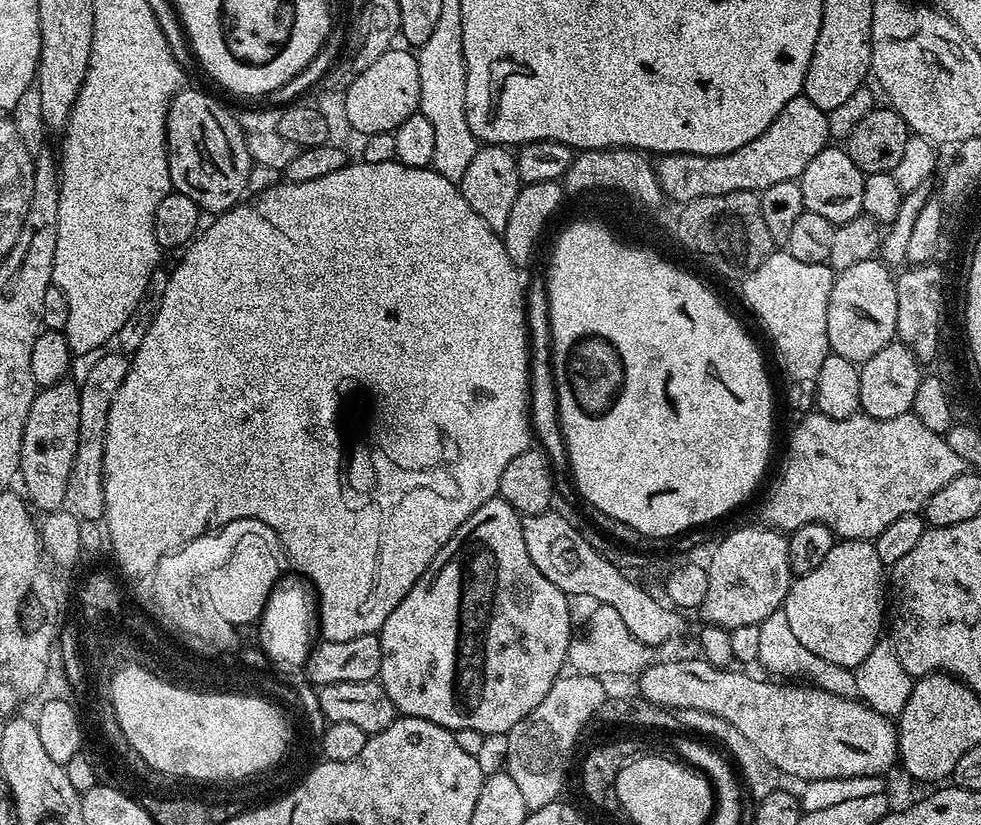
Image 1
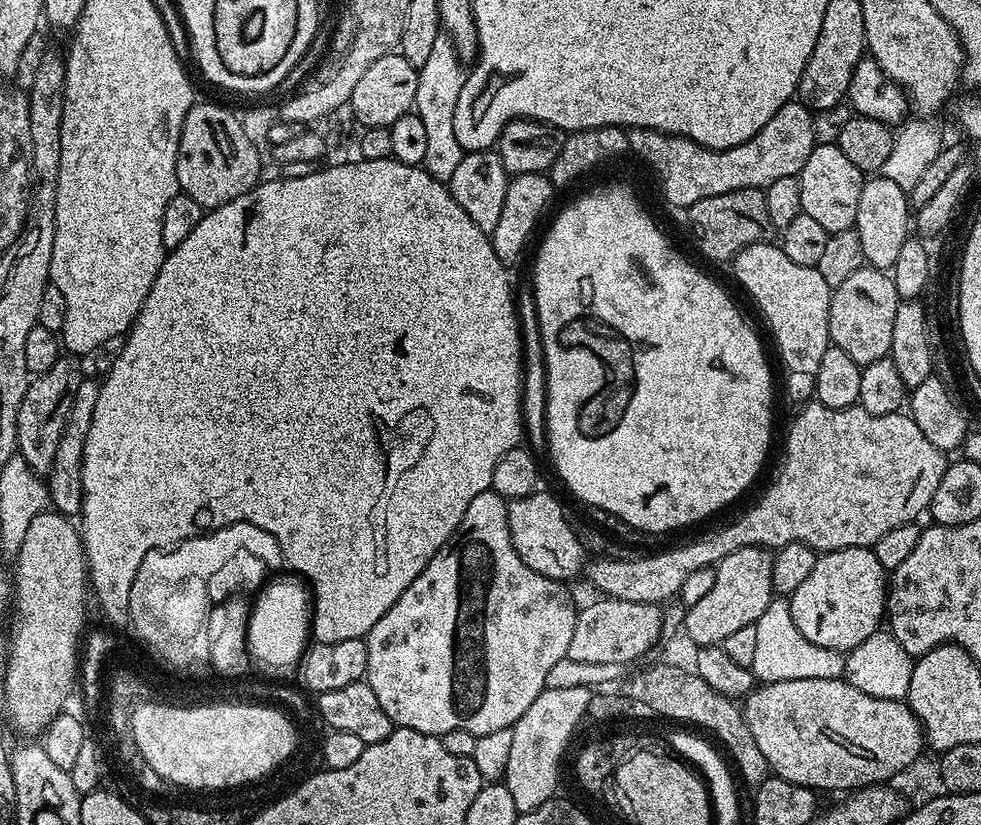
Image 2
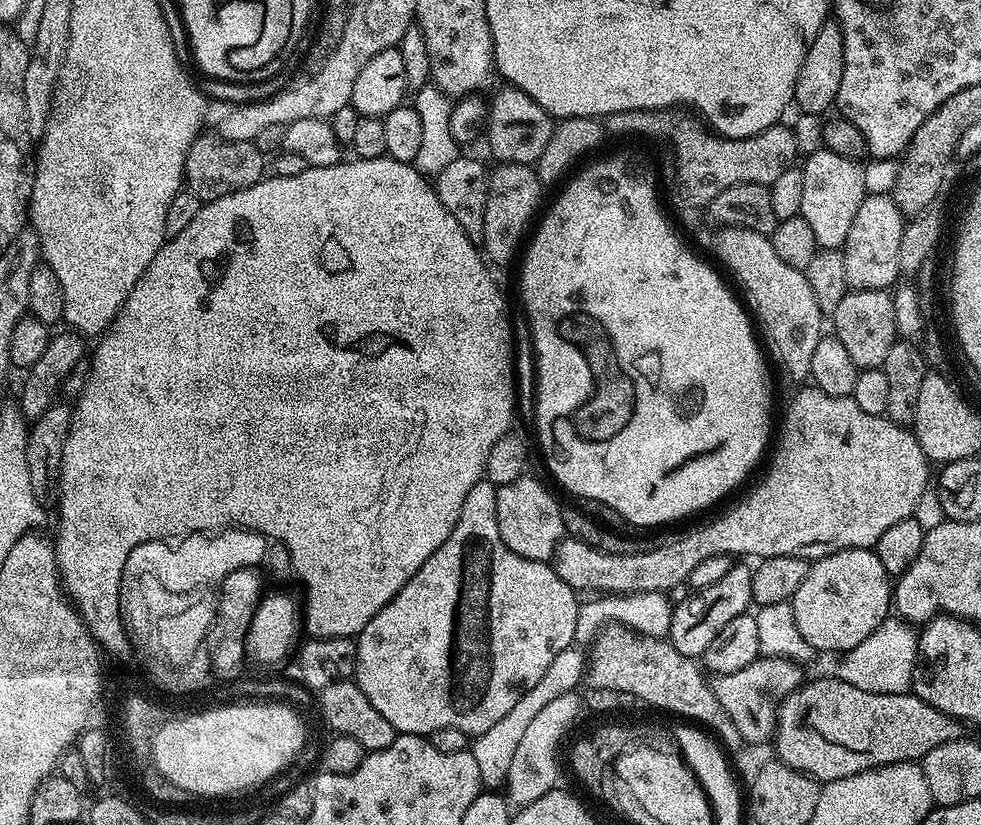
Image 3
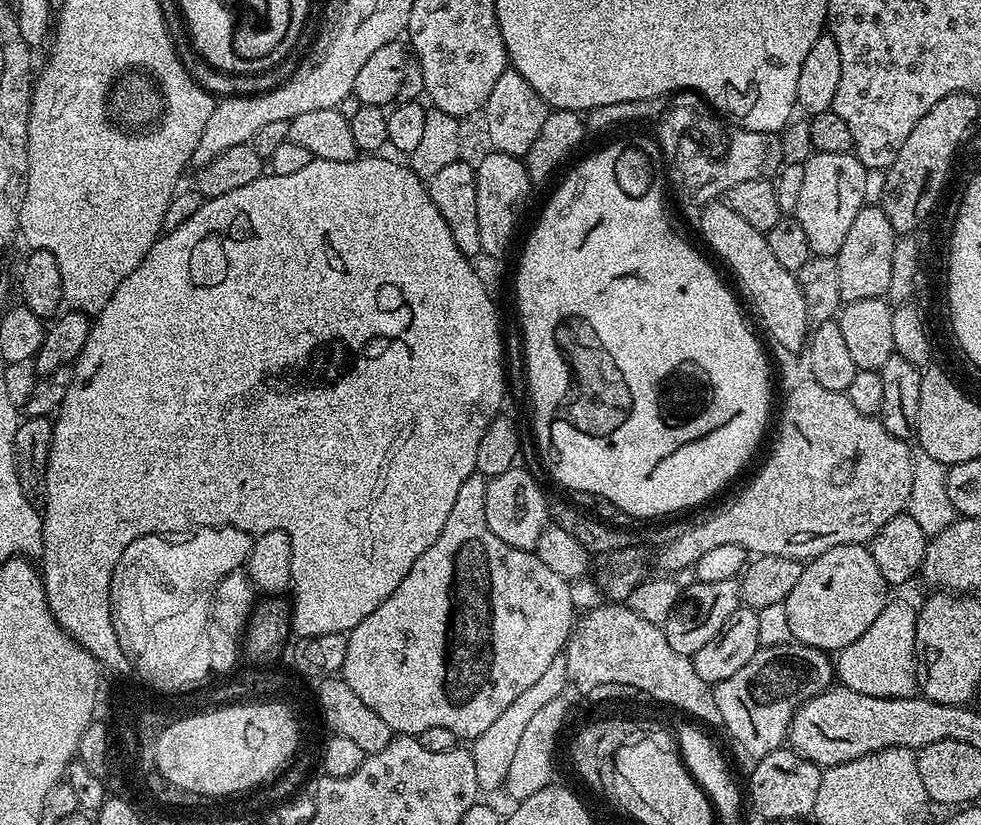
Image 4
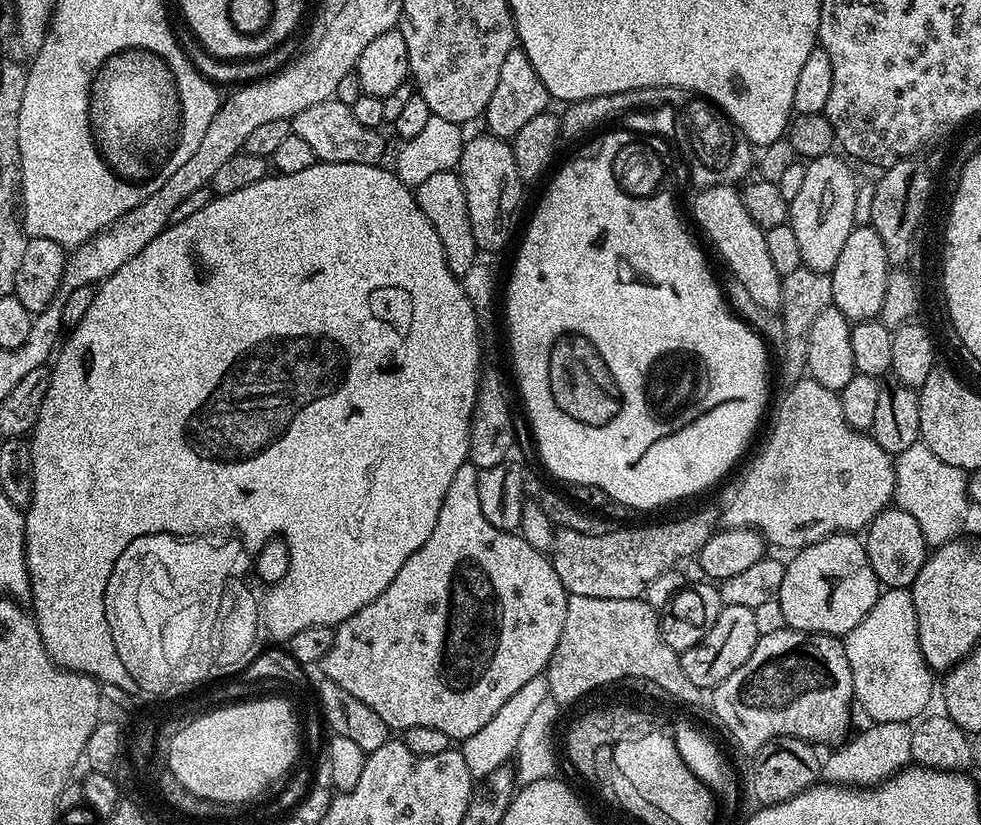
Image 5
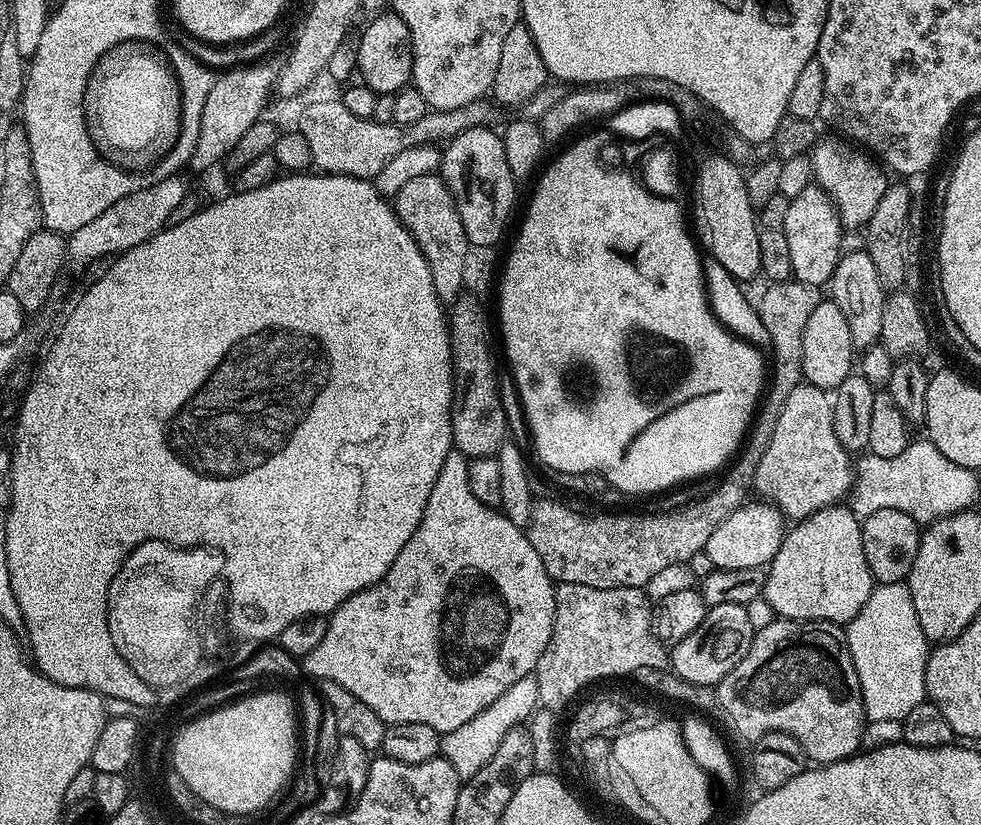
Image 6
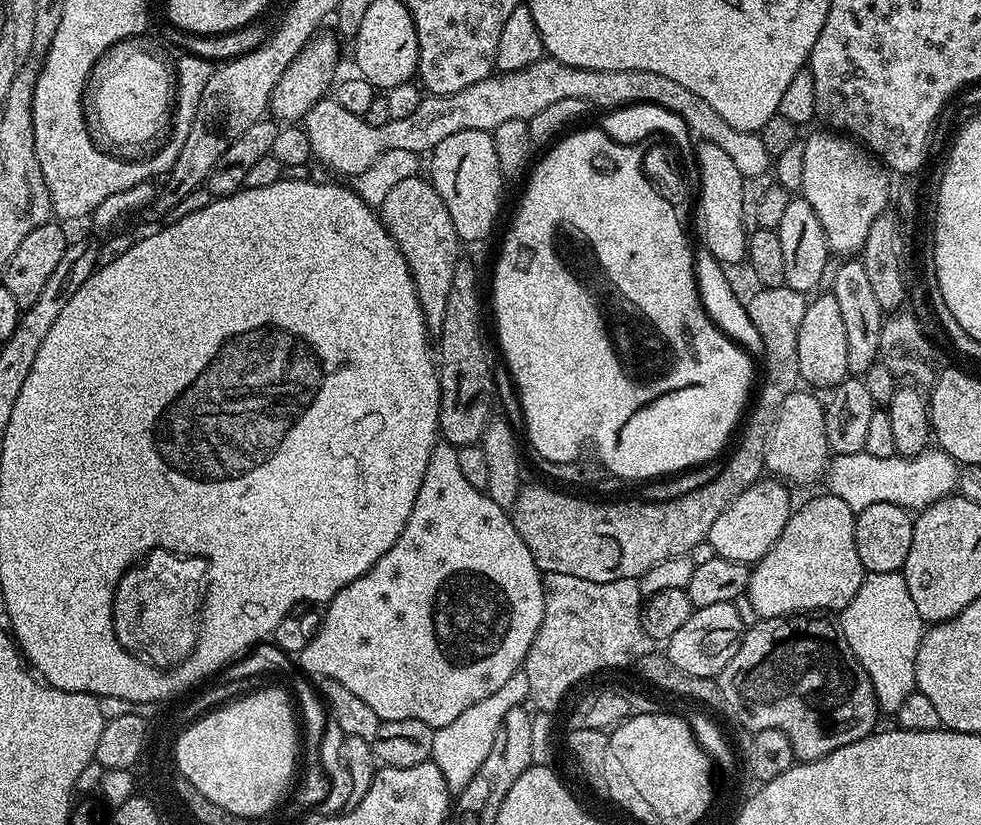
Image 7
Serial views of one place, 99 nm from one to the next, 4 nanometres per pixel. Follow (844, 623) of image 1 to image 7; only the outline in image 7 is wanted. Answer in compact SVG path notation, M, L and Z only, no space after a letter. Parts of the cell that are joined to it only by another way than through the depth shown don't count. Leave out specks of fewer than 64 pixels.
M831 494L816 496L804 505L797 507L786 522L782 534L774 546L751 569L748 578L748 601L754 606L757 617L791 616L793 614L812 614L815 608L829 608L833 614L839 613L858 594L865 578L864 567L858 558L858 546L854 542L856 513L850 506Z

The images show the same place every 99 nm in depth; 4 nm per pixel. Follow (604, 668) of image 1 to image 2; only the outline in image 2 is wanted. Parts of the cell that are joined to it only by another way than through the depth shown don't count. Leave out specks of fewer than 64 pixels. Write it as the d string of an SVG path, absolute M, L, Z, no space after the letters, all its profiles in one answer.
M596 598L593 604L579 609L574 622L574 634L570 637L567 659L574 662L614 662L625 666L631 660L644 656L660 640L664 628L661 605L626 602Z

